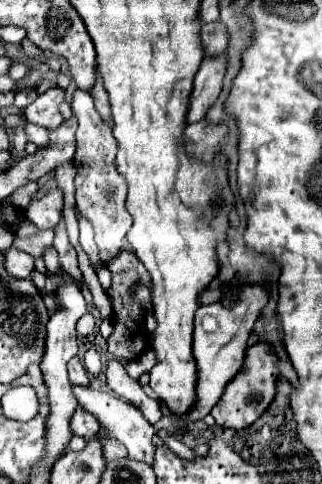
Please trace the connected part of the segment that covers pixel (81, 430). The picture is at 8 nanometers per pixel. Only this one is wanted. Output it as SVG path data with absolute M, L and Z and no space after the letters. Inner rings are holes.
M78 409L76 415L72 417L72 431L74 431L74 435L80 435L88 441L88 439L92 439L92 435L96 435L100 431L100 423L96 421L94 415L86 413L84 409Z

